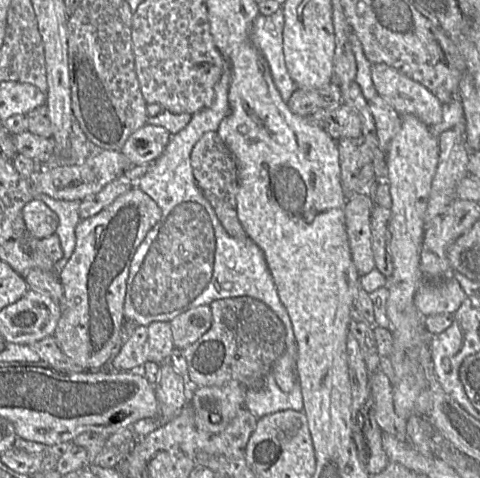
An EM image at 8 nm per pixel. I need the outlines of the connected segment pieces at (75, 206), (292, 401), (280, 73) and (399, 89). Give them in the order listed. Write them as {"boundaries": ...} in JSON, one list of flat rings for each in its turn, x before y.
{"boundaries":[[[37,196,35,199,45,202,57,214,59,219,55,234,59,237,63,256,56,262,56,270,53,273,57,274,75,249,75,229,81,221,79,215,81,201,56,200,48,196]],[[270,370,260,387,248,388,245,407,257,418,289,409,303,411,300,386,296,384,290,392,281,390]],[[280,8,271,15,258,14,252,23,250,38,265,58,273,83,285,103,298,88,289,75,283,54,284,14]],[[384,63,372,64,377,93,400,115,416,116,428,127,442,121,443,104,425,86]]]}

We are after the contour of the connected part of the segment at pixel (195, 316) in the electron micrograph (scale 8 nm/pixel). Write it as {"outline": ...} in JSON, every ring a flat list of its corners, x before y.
{"outline":[[200,305,191,308,169,322,174,346,182,350,196,342,209,330,212,324,211,307,210,305]]}

